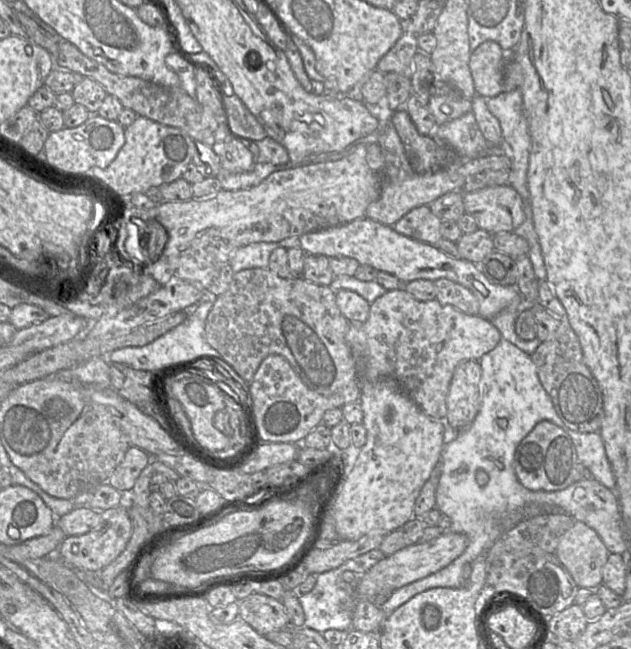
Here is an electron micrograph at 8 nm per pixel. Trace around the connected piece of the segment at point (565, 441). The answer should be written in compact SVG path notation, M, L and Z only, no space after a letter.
M550 421L539 422L521 441L513 467L519 482L531 491L558 491L574 483L572 468L579 462L570 436Z

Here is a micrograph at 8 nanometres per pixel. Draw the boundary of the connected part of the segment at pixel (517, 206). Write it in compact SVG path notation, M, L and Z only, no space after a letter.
M510 185L488 186L463 193L465 212L472 215L478 225L490 234L501 231L513 232L525 220L524 205L520 194Z

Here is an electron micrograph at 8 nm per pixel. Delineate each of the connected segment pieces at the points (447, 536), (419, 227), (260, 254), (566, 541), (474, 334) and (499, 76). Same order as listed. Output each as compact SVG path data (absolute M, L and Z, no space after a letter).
M444 531L439 537L426 543L406 546L398 552L385 556L369 571L359 575L356 594L360 599L373 599L386 590L397 590L417 580L421 580L451 564L467 548L468 538L465 534Z
M422 205L405 214L393 225L393 229L412 239L435 245L442 238L441 221L428 205Z
M292 236L278 242L255 242L239 247L230 258L230 265L234 273L244 269L268 268L271 253L279 248L300 248L298 236Z
M577 520L563 534L555 552L578 587L592 590L603 584L602 569L609 554L597 532Z
M403 286L386 291L370 304L369 316L361 324L366 338L366 357L362 378L377 381L381 378L394 379L403 392L429 417L445 420L447 394L456 366L466 360L479 359L493 350L501 340L499 330L488 319L480 315L465 314L453 306L441 304L437 299L419 301Z
M492 40L471 52L469 68L477 95L492 98L503 91L504 65L508 54Z

